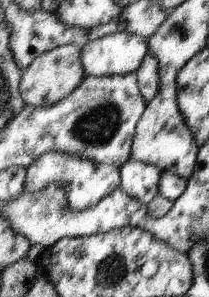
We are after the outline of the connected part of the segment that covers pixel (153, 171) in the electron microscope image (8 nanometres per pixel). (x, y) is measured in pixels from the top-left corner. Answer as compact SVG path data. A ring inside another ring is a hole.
M132 159L119 167L122 178L120 190L140 203L148 205L159 192L162 170L149 163L142 163Z

